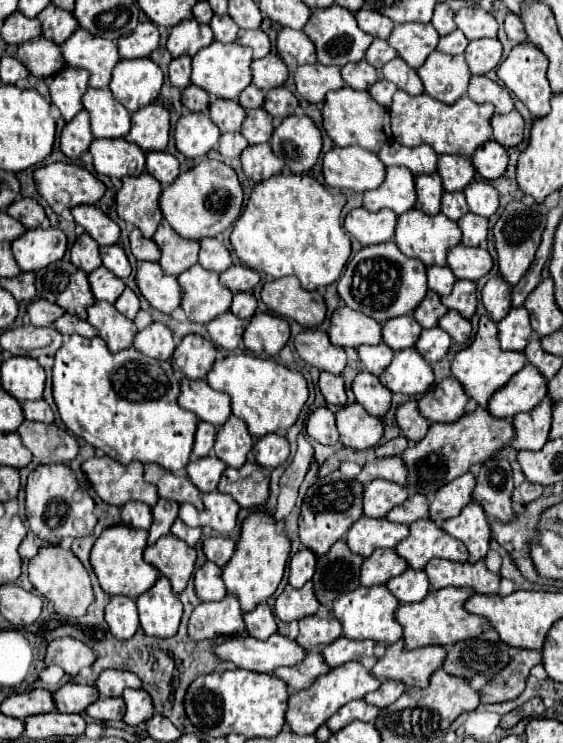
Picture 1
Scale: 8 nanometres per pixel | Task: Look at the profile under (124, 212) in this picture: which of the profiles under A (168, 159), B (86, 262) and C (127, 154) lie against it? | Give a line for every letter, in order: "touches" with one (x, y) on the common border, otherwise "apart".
A: touches (155, 178)
B: apart
C: touches (133, 176)

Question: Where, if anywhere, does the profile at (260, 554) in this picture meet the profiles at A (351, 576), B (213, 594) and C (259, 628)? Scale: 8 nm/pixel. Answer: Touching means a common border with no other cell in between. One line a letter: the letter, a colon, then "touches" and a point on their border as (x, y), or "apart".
A: apart
B: touches (223, 582)
C: touches (255, 607)

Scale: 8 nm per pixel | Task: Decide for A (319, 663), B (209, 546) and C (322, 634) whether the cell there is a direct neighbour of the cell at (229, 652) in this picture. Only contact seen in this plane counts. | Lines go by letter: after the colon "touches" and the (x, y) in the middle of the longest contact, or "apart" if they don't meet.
A: touches (291, 665)
B: apart
C: touches (301, 645)

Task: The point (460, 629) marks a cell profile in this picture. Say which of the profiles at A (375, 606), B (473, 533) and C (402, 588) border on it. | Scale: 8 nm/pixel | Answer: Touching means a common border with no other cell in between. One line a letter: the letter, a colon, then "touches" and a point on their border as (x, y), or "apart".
A: touches (398, 621)
B: apart
C: touches (417, 601)

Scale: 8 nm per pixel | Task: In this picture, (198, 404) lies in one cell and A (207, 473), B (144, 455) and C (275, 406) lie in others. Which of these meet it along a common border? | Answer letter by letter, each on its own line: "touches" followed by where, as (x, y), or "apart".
A: apart
B: touches (183, 407)
C: touches (221, 391)

